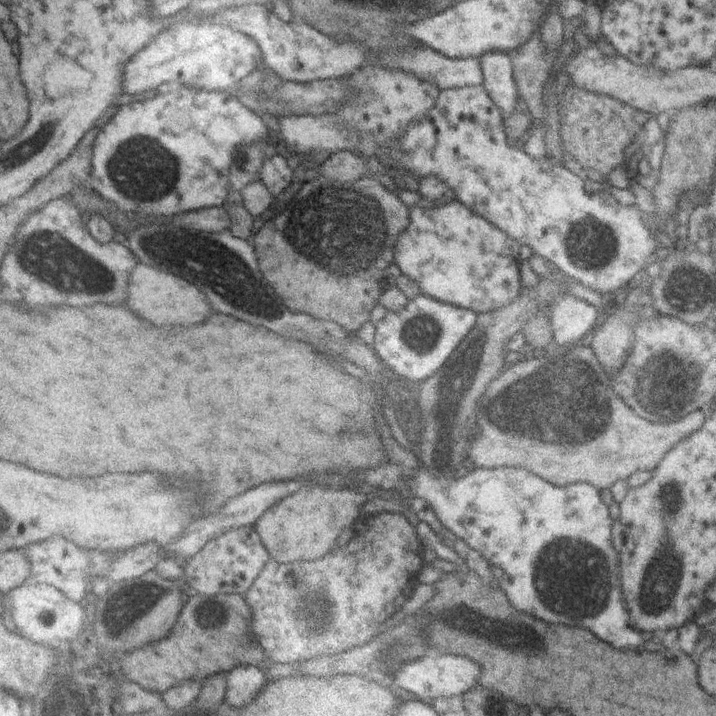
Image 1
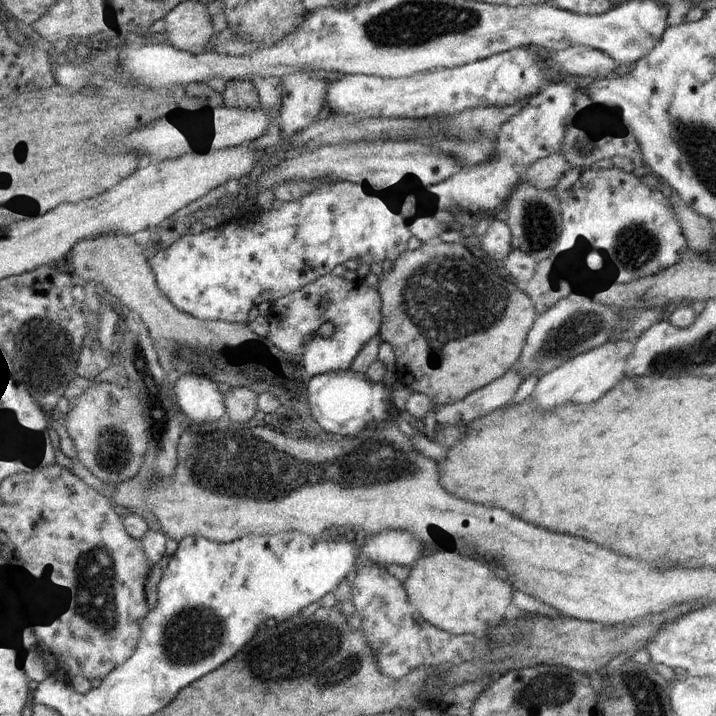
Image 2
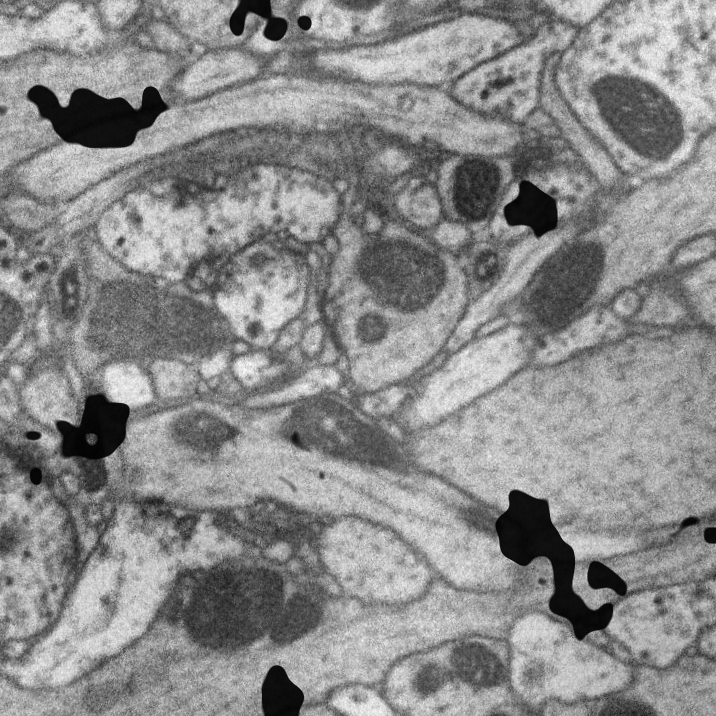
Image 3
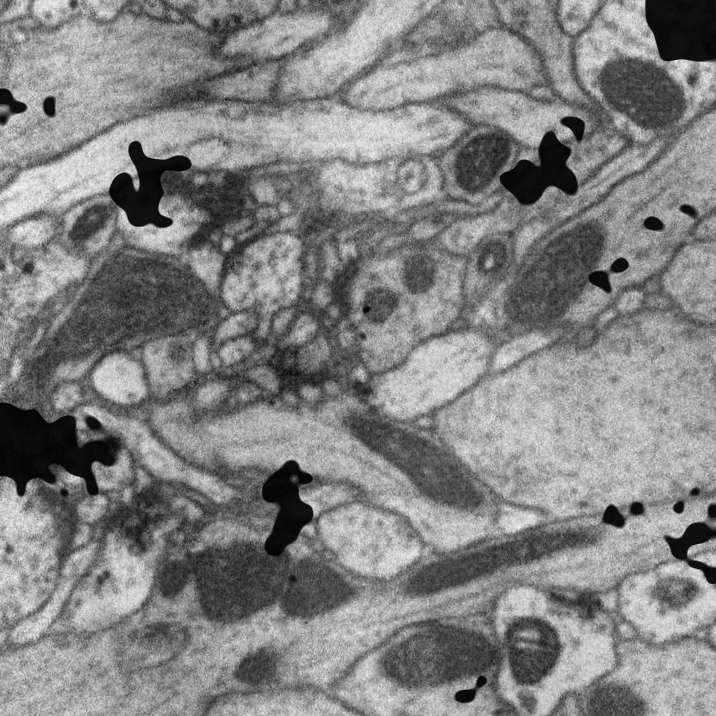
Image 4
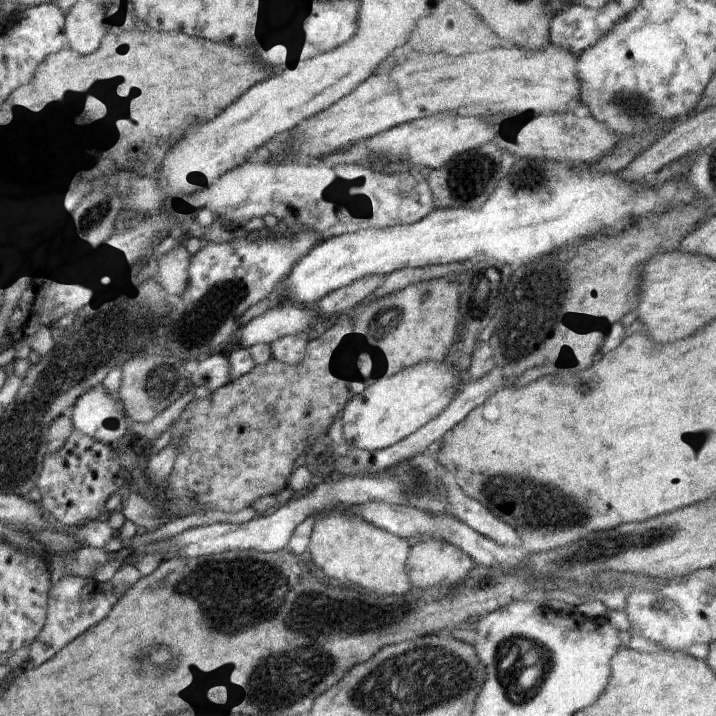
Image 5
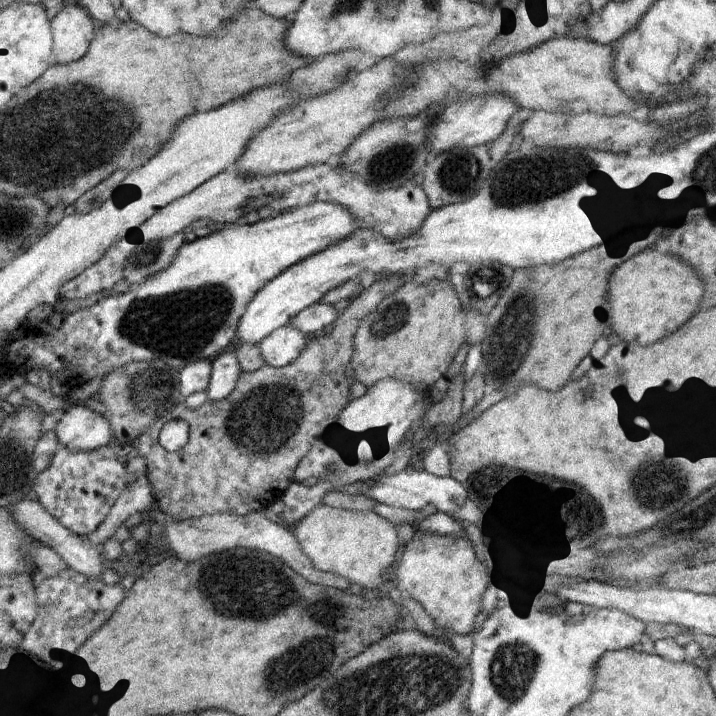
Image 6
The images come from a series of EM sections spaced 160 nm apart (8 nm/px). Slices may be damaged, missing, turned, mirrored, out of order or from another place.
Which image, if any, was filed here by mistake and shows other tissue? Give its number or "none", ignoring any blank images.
none

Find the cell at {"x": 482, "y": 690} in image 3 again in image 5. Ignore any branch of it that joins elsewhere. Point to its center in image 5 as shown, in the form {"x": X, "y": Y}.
{"x": 412, "y": 706}

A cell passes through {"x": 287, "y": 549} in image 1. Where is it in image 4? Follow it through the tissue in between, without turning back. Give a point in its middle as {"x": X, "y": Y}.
{"x": 376, "y": 545}

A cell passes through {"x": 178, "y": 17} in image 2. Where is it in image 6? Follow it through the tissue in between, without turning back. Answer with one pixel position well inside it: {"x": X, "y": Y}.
{"x": 74, "y": 31}

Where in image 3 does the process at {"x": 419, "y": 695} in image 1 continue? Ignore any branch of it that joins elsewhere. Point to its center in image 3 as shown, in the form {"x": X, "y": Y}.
{"x": 364, "y": 706}

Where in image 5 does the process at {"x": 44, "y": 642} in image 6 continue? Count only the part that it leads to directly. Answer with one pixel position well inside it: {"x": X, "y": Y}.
{"x": 76, "y": 605}

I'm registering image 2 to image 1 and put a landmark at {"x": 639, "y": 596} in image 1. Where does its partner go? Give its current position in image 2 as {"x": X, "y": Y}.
{"x": 133, "y": 652}

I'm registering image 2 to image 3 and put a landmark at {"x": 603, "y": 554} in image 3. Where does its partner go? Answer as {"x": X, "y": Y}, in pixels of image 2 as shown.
{"x": 668, "y": 580}

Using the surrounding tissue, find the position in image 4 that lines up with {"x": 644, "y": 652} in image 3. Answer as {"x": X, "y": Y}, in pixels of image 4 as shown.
{"x": 646, "y": 634}

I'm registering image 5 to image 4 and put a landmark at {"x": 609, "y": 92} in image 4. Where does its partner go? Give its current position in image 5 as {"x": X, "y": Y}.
{"x": 602, "y": 110}

